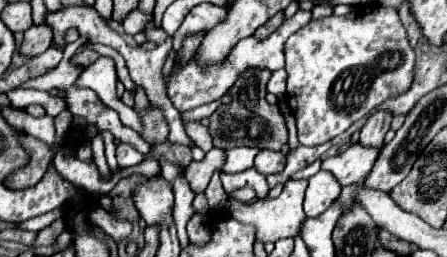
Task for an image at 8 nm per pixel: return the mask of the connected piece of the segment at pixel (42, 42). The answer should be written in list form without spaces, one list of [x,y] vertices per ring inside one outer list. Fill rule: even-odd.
[[[47,23],[33,25],[31,29],[25,31],[25,41],[21,45],[21,53],[39,55],[51,45],[51,41],[53,41],[53,27],[49,27]]]

